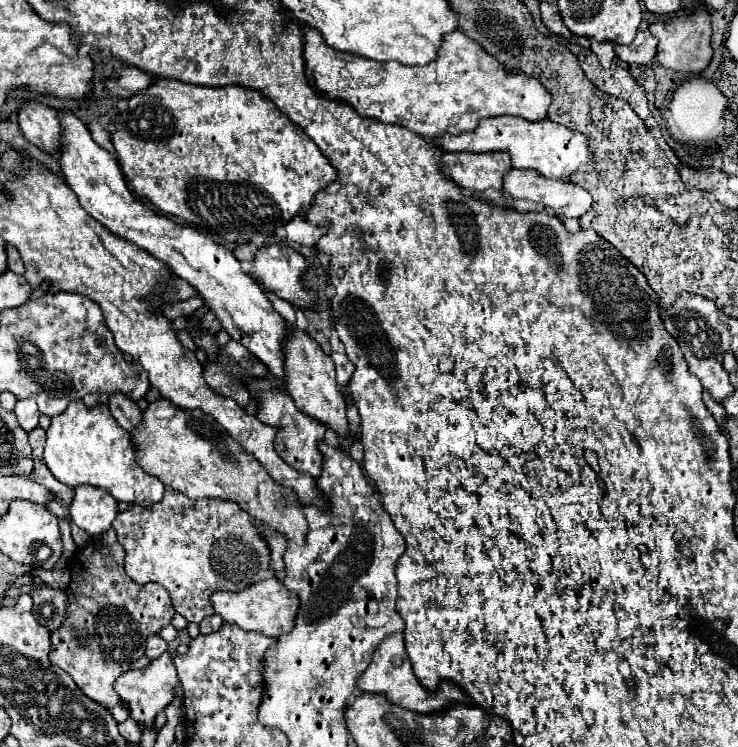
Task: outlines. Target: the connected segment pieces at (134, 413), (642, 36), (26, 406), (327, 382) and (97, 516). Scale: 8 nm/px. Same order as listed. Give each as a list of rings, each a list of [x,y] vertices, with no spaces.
[[[111,394],[107,404],[109,404],[109,410],[111,410],[113,418],[115,418],[127,432],[133,432],[135,426],[139,424],[139,420],[141,420],[141,410],[139,410],[139,406],[137,406],[133,400],[129,400],[127,396],[123,396],[123,394]]]
[[[639,30],[635,40],[627,46],[615,46],[615,54],[619,60],[627,64],[651,64],[657,52],[657,40],[649,30]]]
[[[27,398],[27,400],[19,400],[15,404],[15,416],[19,420],[19,426],[25,430],[25,432],[31,432],[37,424],[39,424],[39,410],[37,410],[37,404],[35,400]]]
[[[291,328],[291,338],[285,346],[285,380],[287,380],[287,392],[295,400],[295,406],[319,420],[323,426],[331,428],[337,436],[349,438],[353,436],[349,428],[349,420],[345,416],[347,402],[341,394],[337,382],[335,382],[335,366],[333,360],[319,348],[319,344],[307,334],[299,332],[297,328]]]
[[[91,486],[75,488],[69,514],[73,518],[73,524],[89,532],[91,536],[99,536],[107,532],[117,512],[119,512],[117,500],[111,494],[107,494],[103,488],[91,488]]]

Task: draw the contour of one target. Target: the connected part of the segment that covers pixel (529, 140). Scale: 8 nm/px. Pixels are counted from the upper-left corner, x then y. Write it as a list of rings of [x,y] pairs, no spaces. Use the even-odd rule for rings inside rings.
[[[497,116],[497,118],[483,118],[475,130],[467,132],[467,134],[459,134],[459,136],[441,136],[433,140],[443,152],[507,152],[511,156],[511,164],[513,168],[519,170],[537,170],[541,176],[545,178],[553,178],[553,180],[569,180],[571,172],[575,172],[579,166],[583,164],[591,164],[593,156],[589,152],[589,140],[587,136],[583,136],[581,132],[573,132],[563,124],[555,124],[547,118],[537,120],[537,122],[529,122],[517,116]]]

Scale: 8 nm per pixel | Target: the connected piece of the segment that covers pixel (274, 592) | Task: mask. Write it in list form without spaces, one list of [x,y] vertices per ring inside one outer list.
[[[277,578],[263,580],[241,592],[215,592],[211,596],[211,602],[213,602],[215,612],[225,622],[235,622],[243,630],[261,632],[261,634],[273,636],[273,638],[287,634],[295,626],[295,616],[299,610],[299,596],[295,592],[287,590],[281,584],[281,580],[277,580]]]

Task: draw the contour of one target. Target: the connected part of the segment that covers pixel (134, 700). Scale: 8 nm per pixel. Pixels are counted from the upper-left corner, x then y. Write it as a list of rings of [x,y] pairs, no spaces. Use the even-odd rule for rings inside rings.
[[[165,652],[161,654],[157,660],[153,660],[147,668],[141,670],[129,670],[125,674],[121,674],[113,688],[119,694],[121,702],[129,708],[129,716],[139,724],[139,728],[143,730],[153,730],[155,728],[155,716],[159,712],[163,712],[175,698],[175,688],[179,686],[179,678],[173,666],[171,656]]]

